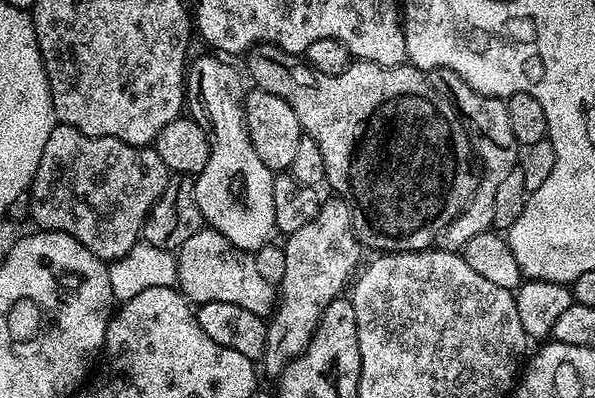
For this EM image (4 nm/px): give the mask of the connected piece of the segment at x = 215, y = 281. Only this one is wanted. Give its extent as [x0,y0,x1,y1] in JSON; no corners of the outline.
[176,226,277,317]

